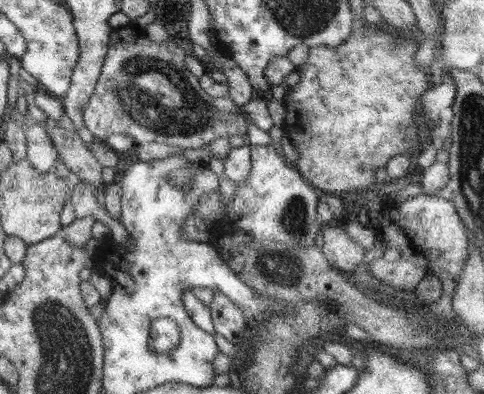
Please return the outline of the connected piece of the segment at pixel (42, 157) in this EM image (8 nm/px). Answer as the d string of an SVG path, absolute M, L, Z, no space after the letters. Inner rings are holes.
M32 120L26 127L24 131L28 161L38 173L48 173L50 169L55 168L55 162L59 158L58 151L46 133L46 129L42 127L42 123Z

